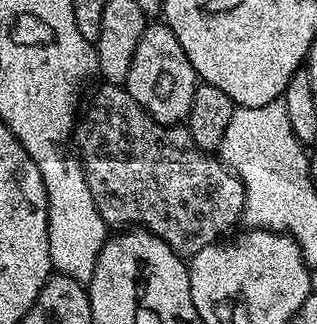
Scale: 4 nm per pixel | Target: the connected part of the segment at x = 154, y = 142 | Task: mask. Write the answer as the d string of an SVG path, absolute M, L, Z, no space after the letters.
M103 83L100 86L78 118L73 145L79 148L77 156L83 166L85 183L89 183L89 195L93 195L93 203L97 203L104 223L108 227L147 229L169 243L171 250L184 259L194 257L197 251L230 234L236 228L234 225L240 224L245 203L239 176L232 173L218 156L197 147L193 135L182 124L162 125L153 120L123 85Z

